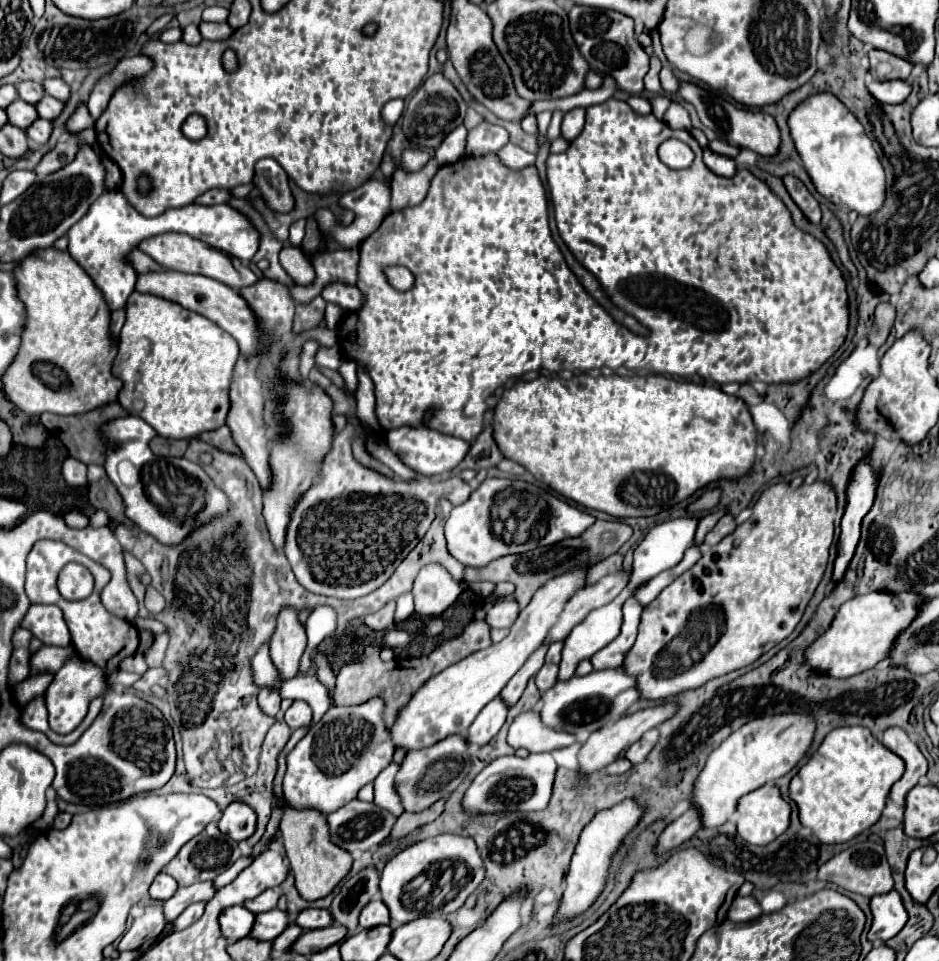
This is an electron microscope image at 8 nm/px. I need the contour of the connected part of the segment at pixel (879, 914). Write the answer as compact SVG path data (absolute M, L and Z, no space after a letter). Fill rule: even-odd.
M896 891L876 895L870 901L872 907L872 929L868 933L870 943L886 943L902 931L908 921L908 913L902 905L902 899Z

